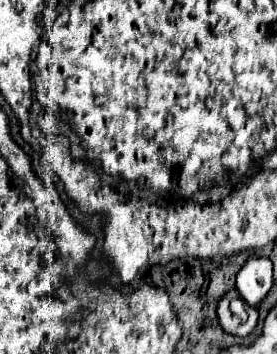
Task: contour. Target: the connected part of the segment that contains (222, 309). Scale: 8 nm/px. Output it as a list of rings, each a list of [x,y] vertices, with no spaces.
[[[223,296],[217,304],[217,320],[219,320],[219,326],[227,332],[227,334],[233,334],[233,336],[249,336],[257,324],[257,308],[251,308],[247,306],[247,322],[239,322],[231,312],[229,312],[229,298]]]

